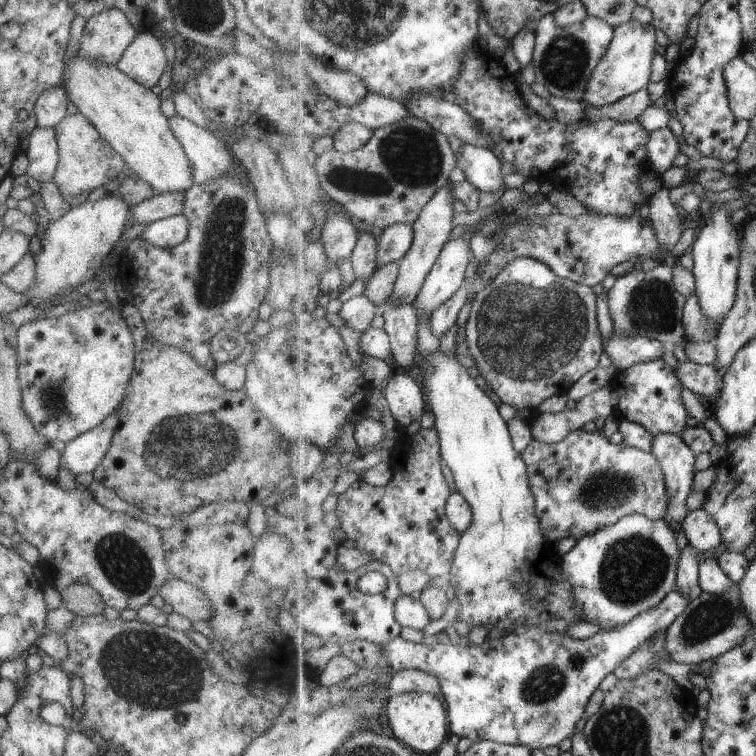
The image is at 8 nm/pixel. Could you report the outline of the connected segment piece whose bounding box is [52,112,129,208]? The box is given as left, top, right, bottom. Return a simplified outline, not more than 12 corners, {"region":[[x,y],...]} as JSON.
{"region":[[82,113],[53,129],[70,208],[129,168]]}

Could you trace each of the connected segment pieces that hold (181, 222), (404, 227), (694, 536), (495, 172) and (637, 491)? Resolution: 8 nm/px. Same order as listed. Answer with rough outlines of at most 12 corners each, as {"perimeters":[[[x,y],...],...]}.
{"perimeters":[[[186,216],[148,223],[141,236],[148,244],[174,248],[188,238]],[[415,225],[384,230],[378,266],[401,261],[414,246]],[[703,508],[684,522],[689,544],[700,552],[725,542],[722,528]],[[465,144],[459,166],[486,192],[506,192],[506,174],[491,148]],[[578,429],[522,451],[550,542],[664,520],[653,452]]]}

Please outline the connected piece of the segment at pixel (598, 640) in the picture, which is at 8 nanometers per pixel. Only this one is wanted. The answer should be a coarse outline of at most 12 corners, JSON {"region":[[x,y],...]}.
{"region":[[675,590],[587,639],[382,645],[440,678],[452,734],[544,750],[690,606]]}

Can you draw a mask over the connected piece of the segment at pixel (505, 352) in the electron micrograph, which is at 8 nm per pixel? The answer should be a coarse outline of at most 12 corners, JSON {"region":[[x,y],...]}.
{"region":[[532,256],[473,300],[466,341],[531,428],[606,352],[591,286]]}

